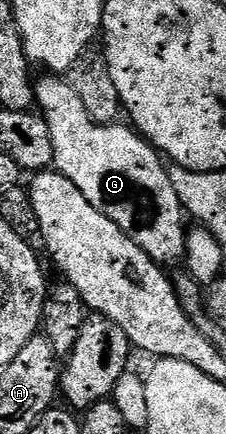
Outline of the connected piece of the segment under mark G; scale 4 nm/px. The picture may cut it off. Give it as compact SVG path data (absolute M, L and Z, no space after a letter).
M44 77L48 78L41 82L39 79L34 86L35 105L48 120L50 140L54 140L55 169L72 180L98 212L114 220L155 262L181 261L185 257L186 211L168 178L165 159L131 125L95 122L86 112L86 104L78 100L78 92L63 77Z

